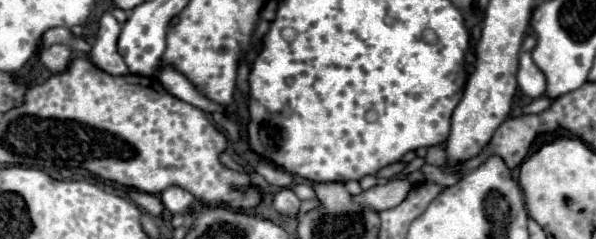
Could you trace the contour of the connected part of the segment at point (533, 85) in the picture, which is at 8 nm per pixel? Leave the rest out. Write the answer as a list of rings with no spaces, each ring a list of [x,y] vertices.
[[[528,35],[522,43],[520,69],[518,69],[518,87],[522,89],[524,95],[528,95],[532,99],[540,97],[546,89],[546,77],[542,75],[542,71],[532,61],[532,49],[534,47],[536,47],[536,37]]]

